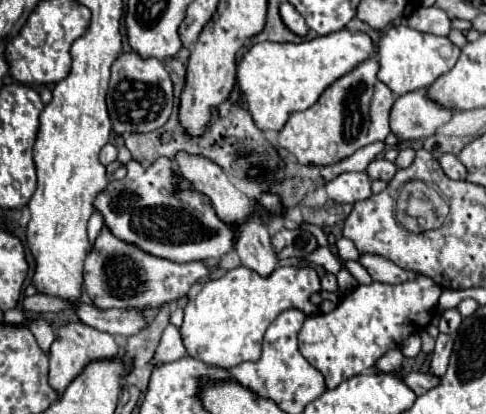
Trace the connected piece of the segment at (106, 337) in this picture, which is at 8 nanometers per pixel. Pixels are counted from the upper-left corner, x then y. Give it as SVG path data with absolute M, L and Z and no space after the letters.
M81 321L65 323L57 327L57 337L49 349L49 385L61 395L65 387L81 373L81 369L95 359L117 357L117 345L109 333L93 329Z

